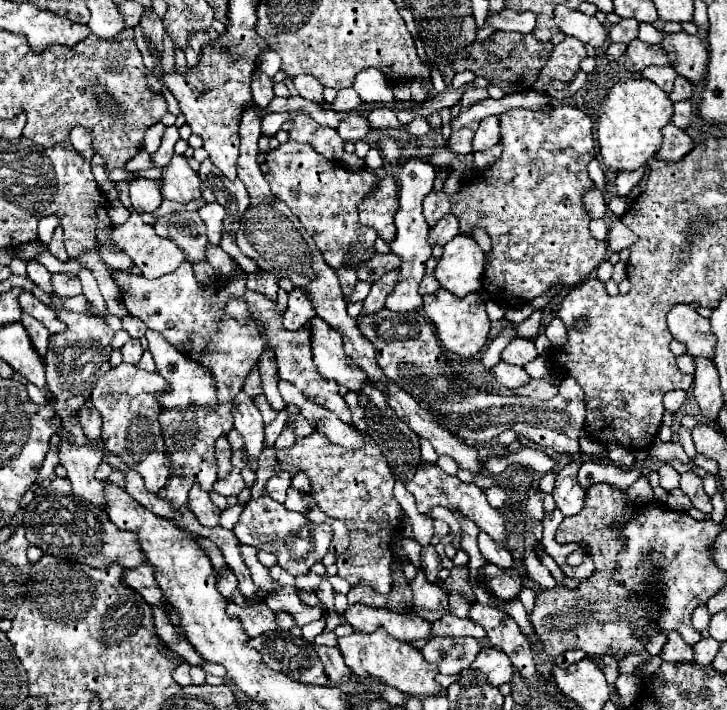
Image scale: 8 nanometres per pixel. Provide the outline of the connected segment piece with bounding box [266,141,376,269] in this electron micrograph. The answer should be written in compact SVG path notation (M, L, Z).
M288 141L280 149L266 155L266 181L272 187L272 193L284 201L290 211L302 221L306 231L312 235L316 247L320 249L324 261L332 269L342 269L344 265L356 269L360 263L368 261L374 253L372 245L376 231L366 227L358 219L358 203L370 193L370 187L376 185L376 177L368 171L346 171L334 165L332 161L320 157L310 145Z

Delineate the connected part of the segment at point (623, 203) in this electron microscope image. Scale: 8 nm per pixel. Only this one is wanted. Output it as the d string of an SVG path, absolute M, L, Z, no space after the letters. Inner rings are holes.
M612 197L610 199L610 203L608 203L608 207L610 207L610 211L614 213L614 215L618 215L618 217L622 217L626 211L628 211L628 199L624 199L624 197Z

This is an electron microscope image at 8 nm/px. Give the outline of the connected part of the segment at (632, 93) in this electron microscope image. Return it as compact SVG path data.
M630 79L610 87L598 109L598 145L602 159L616 171L634 171L656 155L662 145L660 129L672 117L672 101L658 85L646 79Z

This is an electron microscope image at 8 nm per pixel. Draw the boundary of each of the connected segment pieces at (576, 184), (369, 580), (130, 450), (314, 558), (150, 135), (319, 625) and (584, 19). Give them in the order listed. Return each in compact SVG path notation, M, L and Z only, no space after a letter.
M562 105L562 107L552 107L550 113L546 111L530 111L530 109L510 109L506 113L500 115L500 125L502 125L502 155L500 159L478 171L478 169L472 169L466 177L466 183L462 185L462 189L454 195L448 195L448 193L428 193L428 197L424 197L424 219L430 227L434 227L444 215L448 213L454 213L458 223L460 223L460 233L462 235L472 235L472 227L480 227L484 229L490 239L492 239L492 255L488 257L486 261L486 269L484 269L484 277L482 277L482 289L490 295L490 299L494 303L500 303L502 307L520 307L520 303L528 303L540 295L544 295L554 283L564 283L568 287L576 285L576 283L582 283L586 281L594 269L598 269L598 265L606 259L606 243L604 241L598 241L590 235L588 231L588 223L590 223L590 215L586 213L584 209L584 203L582 203L582 197L586 191L590 191L590 185L594 185L594 181L588 177L588 163L596 157L596 145L594 145L594 127L592 127L592 119L582 113L580 109L576 107L568 107L568 105Z
M314 431L310 437L296 439L288 449L278 451L280 463L290 463L300 467L312 483L312 499L316 505L334 519L342 519L350 529L350 547L348 553L336 559L338 575L344 577L352 587L366 583L376 593L388 595L392 591L390 563L394 561L390 543L400 531L400 505L394 499L392 487L396 477L388 467L384 455L374 445L372 437L364 433L368 445L356 451L346 451L330 443L322 433Z
M122 363L110 369L104 377L98 379L90 401L102 415L102 439L130 469L142 475L144 485L150 493L158 493L170 473L168 453L164 449L164 439L158 423L158 413L162 411L156 405L158 393L164 391L164 379L158 373L148 373L136 365Z
M266 495L266 497L252 499L244 507L240 521L234 527L234 535L244 545L252 545L256 549L274 553L278 557L278 565L296 577L296 575L308 573L310 567L314 563L322 561L322 557L328 553L328 547L332 541L332 527L314 525L302 513L288 511L288 509L284 509L284 505L276 503L274 499L270 499Z
M156 123L156 125L152 125L148 131L146 131L146 135L144 135L144 145L142 145L142 149L146 151L146 153L156 153L158 151L158 147L160 147L160 139L162 139L162 133L166 131L166 127L162 125L162 123Z
M312 622L309 623L306 628L302 628L302 635L304 639L314 642L314 639L317 635L323 632L326 622Z
M556 5L554 21L564 35L576 37L582 43L590 43L592 47L602 47L606 41L606 29L596 21L596 17L572 11L566 5Z

